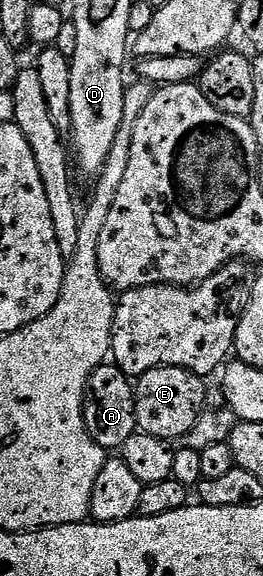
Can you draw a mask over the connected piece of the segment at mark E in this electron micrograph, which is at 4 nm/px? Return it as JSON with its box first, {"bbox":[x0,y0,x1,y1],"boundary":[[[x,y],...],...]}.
{"bbox":[134,368,207,441],"boundary":[[[186,368],[148,370],[137,377],[134,389],[139,429],[161,440],[177,441],[184,434],[188,434],[188,430],[192,430],[196,418],[202,413],[207,387],[207,381],[203,377]]]}

